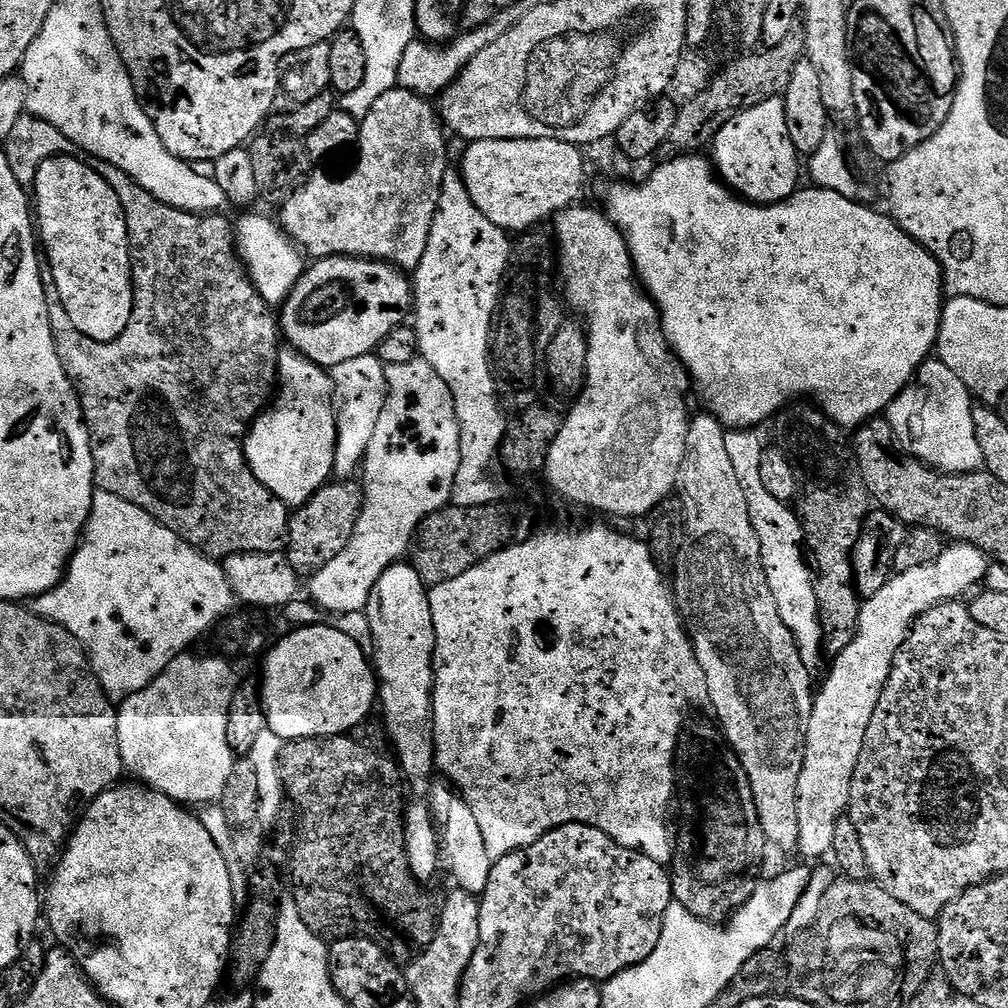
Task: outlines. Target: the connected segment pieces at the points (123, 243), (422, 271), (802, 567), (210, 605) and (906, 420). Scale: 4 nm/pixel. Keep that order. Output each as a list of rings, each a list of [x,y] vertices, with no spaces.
[[[55,156],[42,162],[32,194],[46,264],[54,274],[71,324],[100,344],[117,340],[129,325],[135,292],[129,230],[118,194],[85,161],[73,156]]]
[[[456,174],[445,176],[440,191],[440,208],[434,214],[434,226],[430,230],[430,242],[426,242],[426,254],[422,254],[422,262],[414,270],[414,327],[422,358],[434,366],[438,378],[446,382],[460,419],[460,465],[452,491],[457,497],[476,496],[472,498],[480,502],[497,499],[496,484],[488,477],[488,467],[497,459],[506,431],[506,412],[496,394],[486,353],[494,331],[494,317],[502,300],[500,283],[504,276],[506,280],[513,251],[514,244],[509,233],[494,226],[494,222],[490,222],[490,218],[474,206],[464,188],[463,179]]]
[[[752,430],[729,431],[726,450],[744,487],[752,524],[754,526],[764,524],[764,542],[760,545],[760,560],[764,563],[764,573],[774,594],[774,602],[778,606],[782,622],[792,632],[796,645],[800,648],[800,657],[805,664],[812,666],[820,656],[820,648],[822,649],[822,629],[810,569],[802,551],[804,528],[800,524],[799,516],[785,501],[770,498],[770,494],[766,494],[766,486],[762,486],[762,474],[758,474],[759,464],[756,462],[756,460],[762,462],[766,444],[756,435],[757,433]]]
[[[97,491],[83,537],[64,579],[51,592],[35,597],[34,611],[70,630],[88,653],[104,691],[109,697],[123,698],[154,682],[172,659],[191,649],[188,647],[203,632],[210,631],[216,623],[219,625],[229,615],[232,604],[234,597],[228,576],[213,557],[191,548],[174,530],[166,530],[166,526],[146,514],[146,510],[114,494]]]
[[[929,358],[920,365],[914,379],[899,392],[892,403],[886,409],[886,419],[888,425],[892,427],[892,435],[896,437],[901,448],[904,449],[908,455],[913,456],[916,460],[921,460],[930,468],[935,468],[938,472],[978,472],[981,471],[983,465],[983,456],[981,450],[978,448],[978,441],[974,432],[974,418],[972,417],[972,409],[974,407],[973,397],[970,395],[968,389],[965,388],[962,381],[955,376],[939,358]]]

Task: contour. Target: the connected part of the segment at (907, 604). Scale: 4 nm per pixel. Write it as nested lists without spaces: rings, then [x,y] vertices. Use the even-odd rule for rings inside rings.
[[[952,542],[945,547],[942,558],[938,558],[934,562],[926,562],[926,566],[914,566],[914,570],[906,570],[905,572],[896,572],[890,582],[886,582],[886,586],[882,586],[882,591],[874,594],[874,598],[863,601],[860,606],[860,620],[856,623],[852,641],[846,647],[839,649],[836,661],[832,664],[832,669],[828,672],[828,677],[824,680],[824,685],[819,685],[818,691],[815,693],[812,702],[812,713],[810,714],[810,726],[806,734],[806,746],[804,747],[804,765],[802,766],[802,774],[798,778],[798,786],[796,787],[796,813],[798,814],[798,852],[804,856],[825,856],[827,857],[832,850],[834,842],[834,826],[847,813],[848,799],[850,798],[850,786],[854,778],[854,770],[858,766],[858,758],[862,754],[862,746],[866,742],[866,730],[870,726],[870,718],[874,718],[874,710],[878,710],[878,698],[882,698],[882,690],[886,686],[888,676],[892,673],[892,663],[896,657],[896,652],[904,644],[909,632],[912,630],[912,624],[919,616],[926,614],[926,610],[930,610],[939,604],[959,601],[964,595],[971,590],[975,584],[979,585],[983,581],[984,576],[988,573],[989,557],[984,555],[982,550],[978,550],[969,544],[961,544]]]

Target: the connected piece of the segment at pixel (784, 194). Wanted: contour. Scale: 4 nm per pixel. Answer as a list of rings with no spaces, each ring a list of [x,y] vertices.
[[[783,99],[764,101],[726,122],[711,145],[711,152],[719,179],[735,195],[751,203],[777,204],[798,191],[796,179],[800,176],[801,157],[794,142],[790,142],[790,130],[786,130]]]

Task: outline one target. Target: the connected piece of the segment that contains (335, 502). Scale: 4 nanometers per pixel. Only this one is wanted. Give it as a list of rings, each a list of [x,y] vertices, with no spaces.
[[[348,478],[336,483],[340,484],[329,482],[323,488],[319,488],[305,504],[299,505],[291,513],[286,555],[297,576],[301,578],[311,578],[327,564],[334,562],[334,558],[338,558],[338,554],[346,550],[350,538],[356,533],[362,503],[361,485]]]

